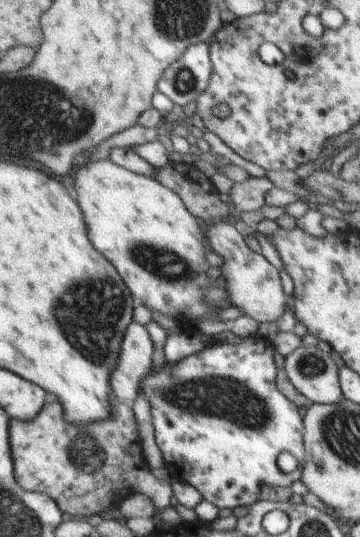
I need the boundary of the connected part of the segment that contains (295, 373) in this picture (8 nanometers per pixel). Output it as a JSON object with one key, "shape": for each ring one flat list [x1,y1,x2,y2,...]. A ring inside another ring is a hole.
{"shape":[[301,346,286,355,284,369,295,389,313,404,336,404,343,398,338,368,319,346]]}

